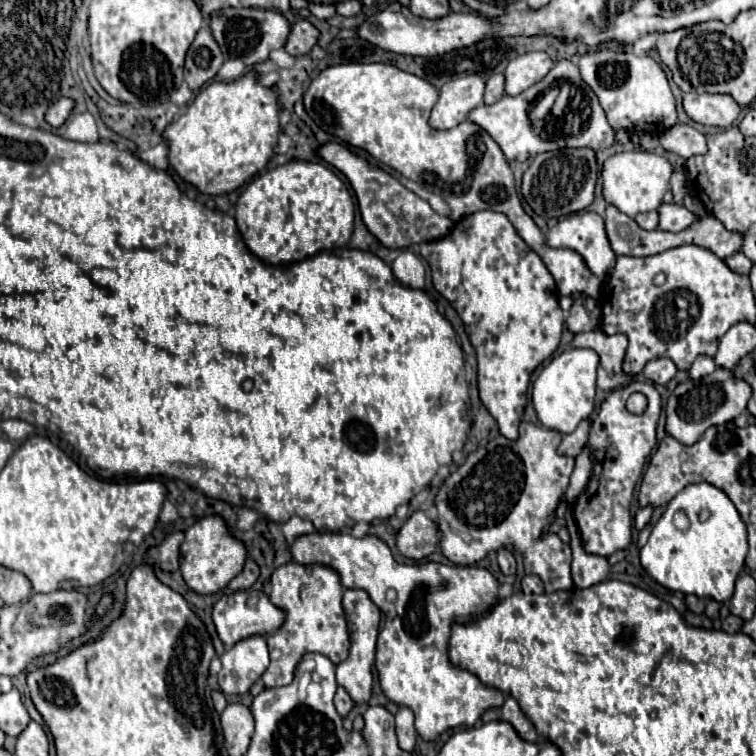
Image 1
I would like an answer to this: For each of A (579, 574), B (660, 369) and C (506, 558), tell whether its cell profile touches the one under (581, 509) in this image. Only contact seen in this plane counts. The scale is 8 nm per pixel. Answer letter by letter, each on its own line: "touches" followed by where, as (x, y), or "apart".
A: touches (581, 539)
B: touches (649, 381)
C: apart

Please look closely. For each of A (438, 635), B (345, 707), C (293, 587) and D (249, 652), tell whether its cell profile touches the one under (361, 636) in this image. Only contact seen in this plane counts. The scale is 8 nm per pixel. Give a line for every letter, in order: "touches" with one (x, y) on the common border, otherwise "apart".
A: touches (369, 597)
B: touches (348, 694)
C: touches (347, 627)
D: apart

